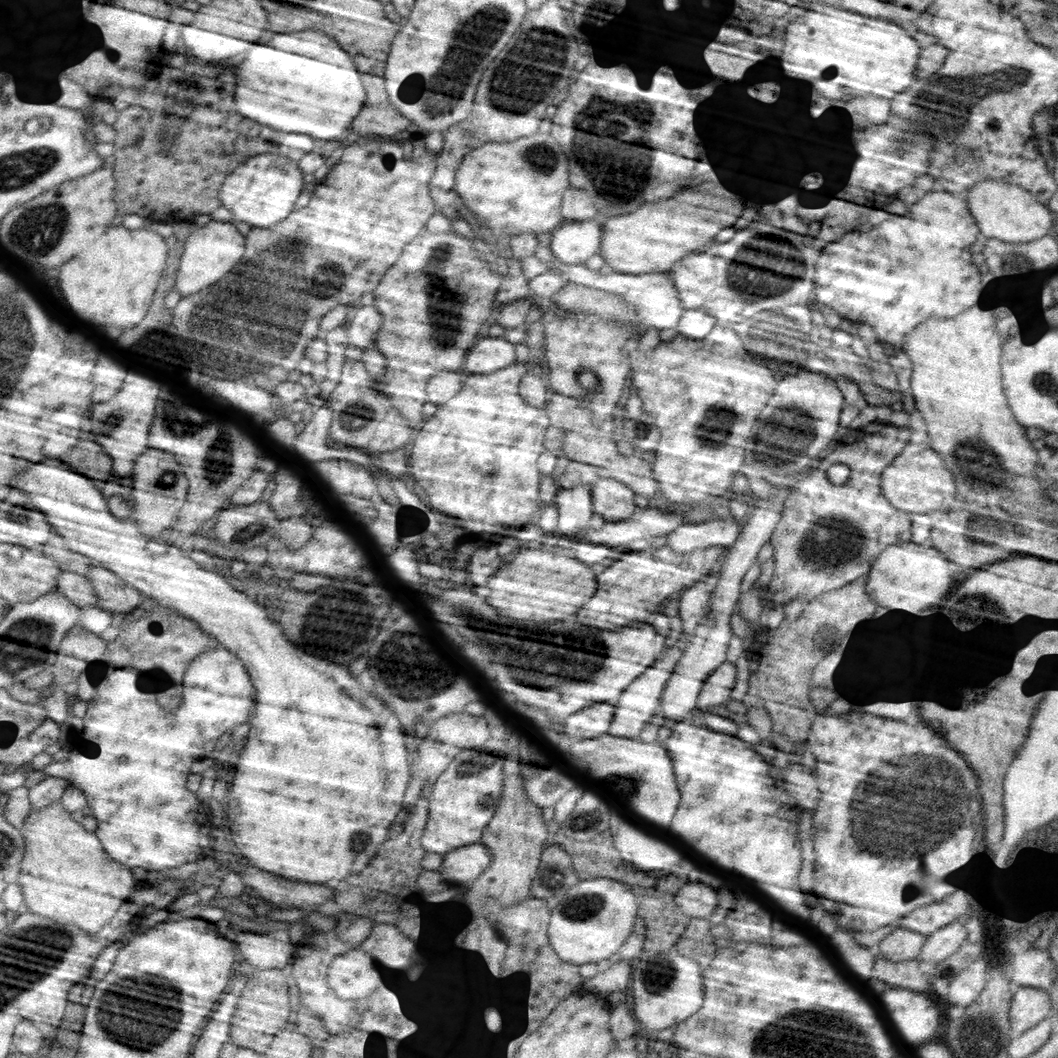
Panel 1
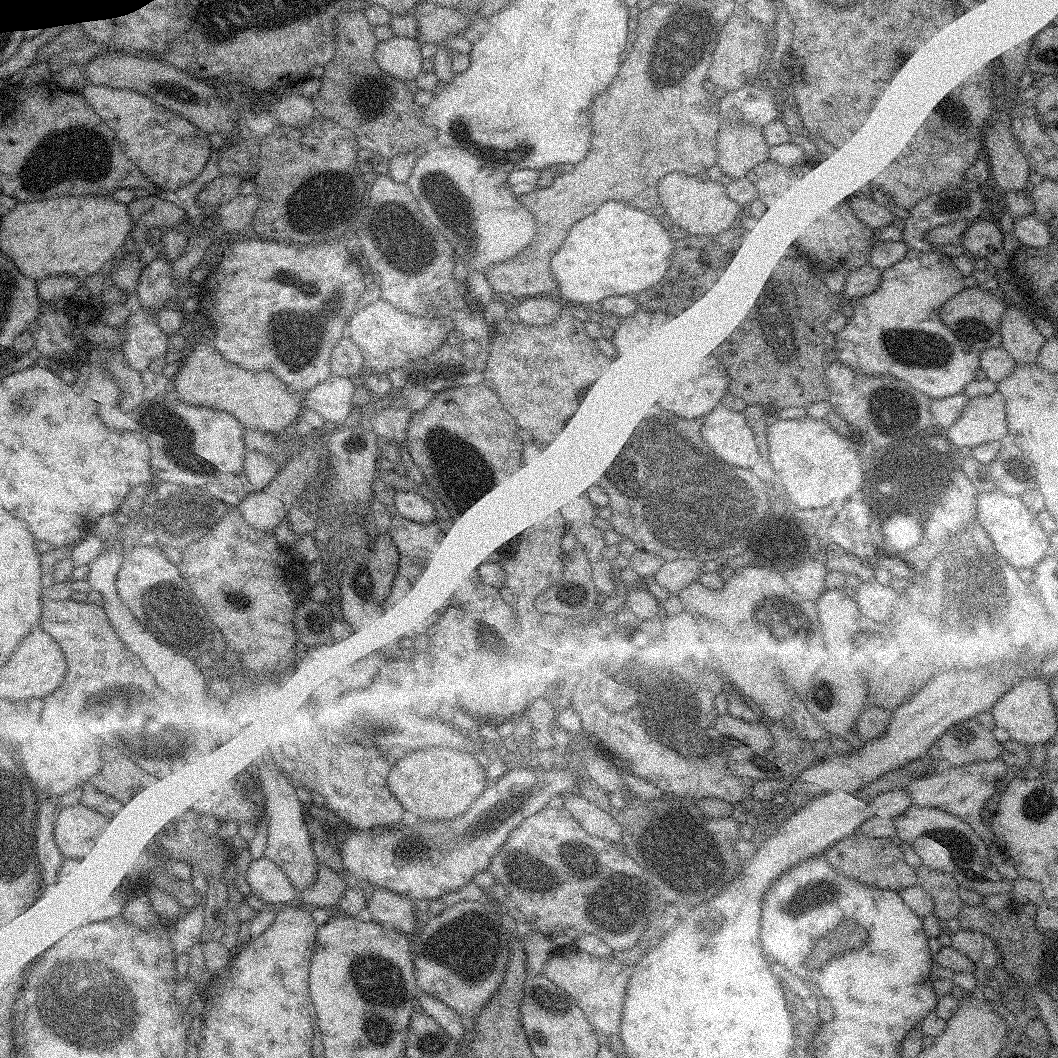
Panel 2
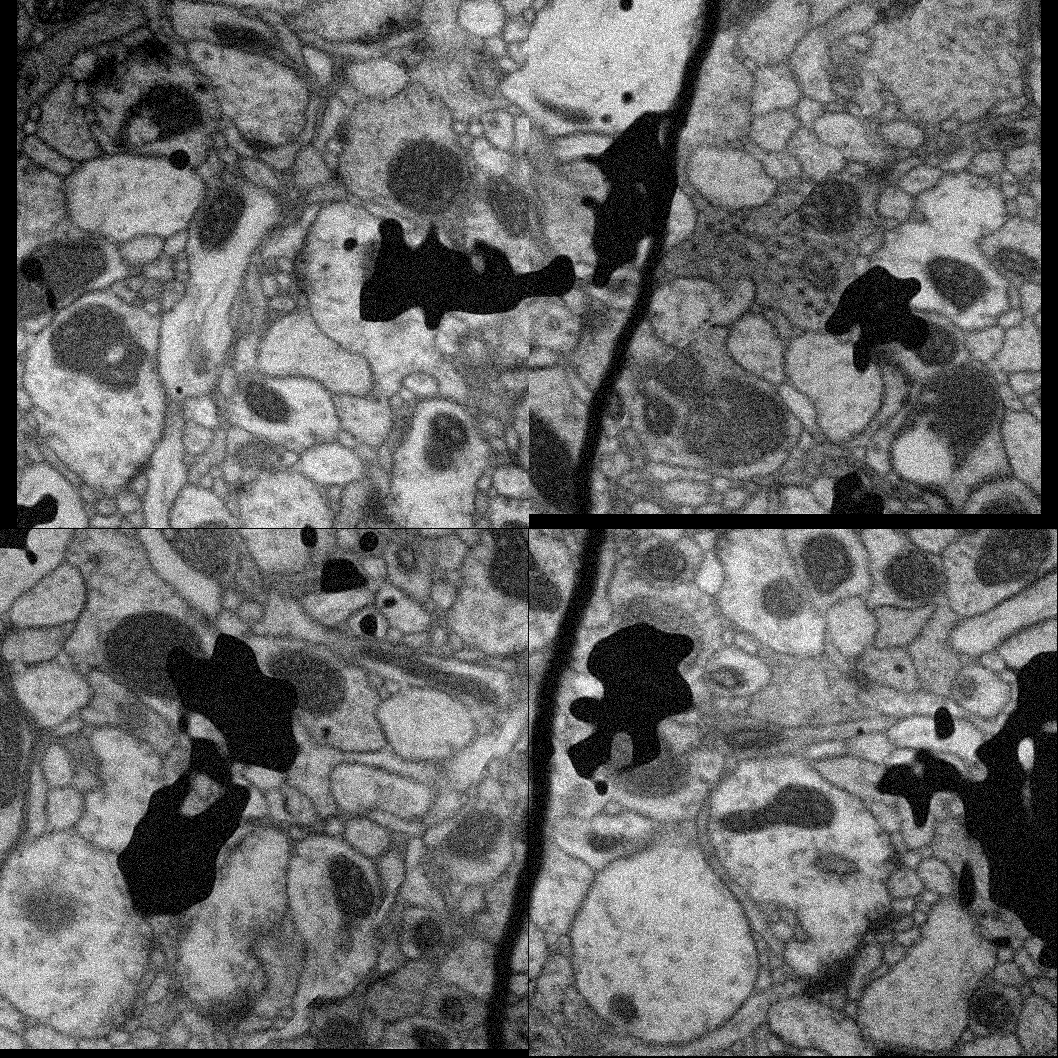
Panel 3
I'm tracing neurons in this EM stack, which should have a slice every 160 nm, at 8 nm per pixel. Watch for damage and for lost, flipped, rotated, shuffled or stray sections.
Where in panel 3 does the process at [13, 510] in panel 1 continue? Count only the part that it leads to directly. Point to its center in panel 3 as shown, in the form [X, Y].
[977, 690]

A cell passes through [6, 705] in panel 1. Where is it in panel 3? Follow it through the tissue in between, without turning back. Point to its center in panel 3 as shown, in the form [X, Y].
[937, 877]

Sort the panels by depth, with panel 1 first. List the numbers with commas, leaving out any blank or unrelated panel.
1, 2, 3

